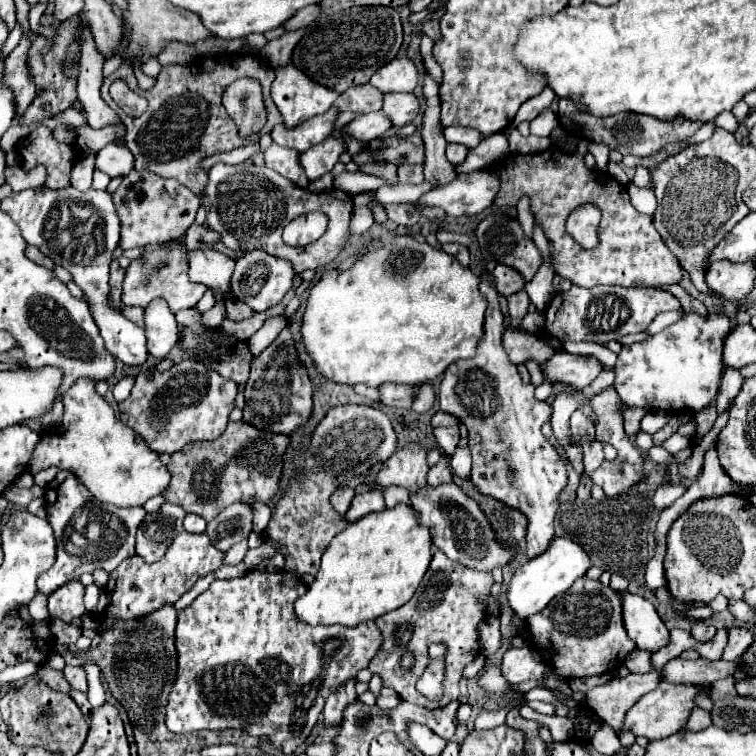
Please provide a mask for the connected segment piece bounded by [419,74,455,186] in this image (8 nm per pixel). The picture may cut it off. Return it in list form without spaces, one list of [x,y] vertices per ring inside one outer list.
[[[429,74],[423,78],[423,98],[427,108],[423,112],[423,126],[419,134],[425,142],[425,178],[435,178],[433,182],[443,186],[455,178],[455,172],[453,166],[445,160],[447,142],[439,122],[439,84]]]

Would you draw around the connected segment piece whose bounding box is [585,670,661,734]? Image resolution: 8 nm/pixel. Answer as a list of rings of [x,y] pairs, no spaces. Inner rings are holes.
[[[657,670],[649,674],[627,674],[623,678],[613,678],[585,694],[585,710],[597,714],[601,722],[609,724],[615,734],[619,734],[627,710],[645,694],[653,692],[659,682],[661,678]]]

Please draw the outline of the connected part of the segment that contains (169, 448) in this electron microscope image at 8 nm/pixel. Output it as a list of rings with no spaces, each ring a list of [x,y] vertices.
[[[183,360],[177,362],[171,370],[159,372],[159,370],[141,370],[135,376],[135,386],[131,390],[131,396],[119,404],[121,408],[121,422],[133,428],[153,452],[169,452],[175,454],[183,446],[197,442],[197,440],[215,440],[221,436],[221,432],[227,426],[229,412],[235,408],[235,396],[237,396],[237,384],[233,380],[227,380],[219,376],[217,372],[207,370],[197,360]]]

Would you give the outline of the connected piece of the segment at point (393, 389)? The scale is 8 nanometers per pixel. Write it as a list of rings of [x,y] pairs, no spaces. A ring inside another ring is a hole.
[[[383,384],[379,388],[381,402],[393,408],[411,410],[411,404],[419,392],[419,386],[399,386],[399,384]]]

